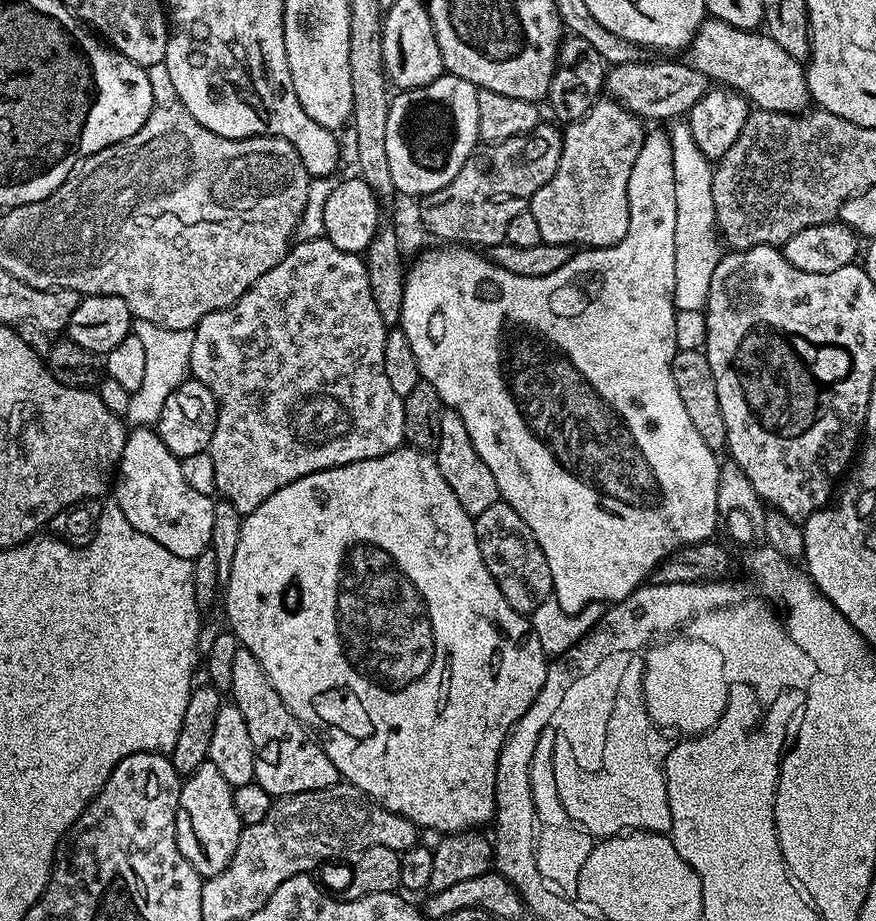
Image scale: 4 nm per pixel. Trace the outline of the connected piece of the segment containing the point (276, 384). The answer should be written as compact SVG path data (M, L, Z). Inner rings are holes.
M326 238L318 240L302 240L289 247L288 252L254 286L250 286L229 308L214 310L206 314L196 323L192 332L194 347L190 350L191 379L202 382L214 394L216 399L216 425L214 438L207 452L214 458L214 478L217 493L233 504L234 510L241 514L253 512L259 504L266 502L274 490L282 490L290 482L298 478L306 478L306 474L318 470L330 470L334 466L346 466L350 462L358 462L366 458L378 458L382 454L390 454L405 443L404 439L404 402L386 379L386 362L382 362L382 354L386 354L386 327L371 293L370 278L367 266L357 253L338 250Z

